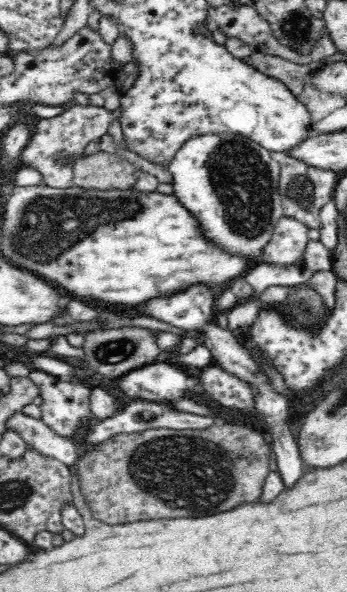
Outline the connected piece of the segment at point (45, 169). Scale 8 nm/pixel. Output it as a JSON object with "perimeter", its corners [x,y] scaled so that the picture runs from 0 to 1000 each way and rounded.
{"perimeter":[[[219,176],[176,194],[115,199],[104,208],[81,245],[55,264],[58,277],[118,297],[118,314],[199,319],[213,314],[216,277],[245,265],[251,250],[277,236],[308,230],[323,199],[340,199],[340,186],[317,191],[300,181]]]}

